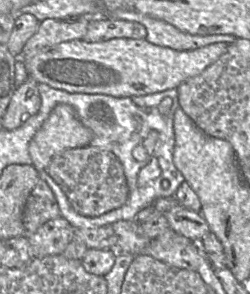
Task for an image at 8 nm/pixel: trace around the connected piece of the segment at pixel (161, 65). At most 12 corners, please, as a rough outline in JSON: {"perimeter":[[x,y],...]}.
{"perimeter":[[76,39],[26,58],[54,89],[132,98],[177,88],[228,45]]}

